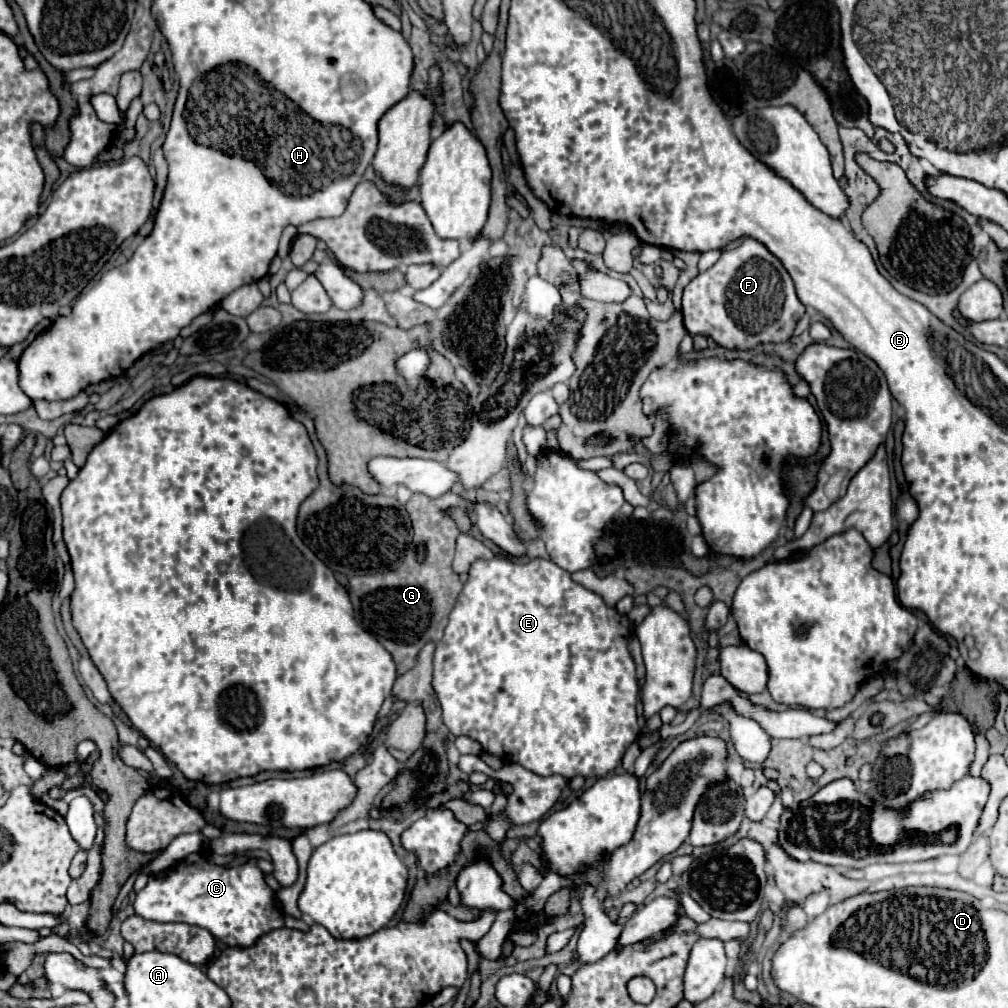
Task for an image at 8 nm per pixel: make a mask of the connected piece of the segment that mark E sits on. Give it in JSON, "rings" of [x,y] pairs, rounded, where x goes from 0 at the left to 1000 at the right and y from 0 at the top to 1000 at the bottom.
{"rings":[[[492,551],[490,556],[472,556],[466,562],[464,577],[460,579],[454,597],[446,609],[446,617],[440,625],[440,633],[431,645],[429,683],[438,700],[438,714],[446,724],[446,728],[464,730],[472,734],[480,742],[480,746],[494,750],[498,756],[516,758],[530,768],[536,770],[556,768],[560,772],[569,772],[575,768],[579,772],[597,772],[615,760],[619,744],[631,734],[635,726],[635,720],[631,716],[631,690],[633,690],[631,659],[623,647],[625,629],[627,629],[627,617],[623,615],[623,611],[613,609],[611,603],[603,603],[593,589],[579,583],[577,579],[571,579],[565,573],[565,569],[554,560],[550,560],[548,556],[532,554],[528,558],[517,559],[508,557],[500,551]]]}

